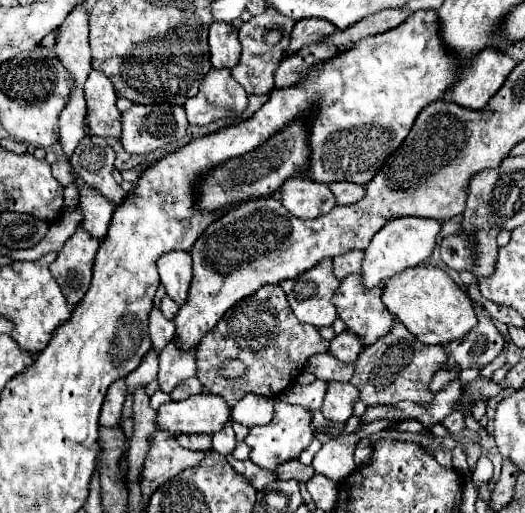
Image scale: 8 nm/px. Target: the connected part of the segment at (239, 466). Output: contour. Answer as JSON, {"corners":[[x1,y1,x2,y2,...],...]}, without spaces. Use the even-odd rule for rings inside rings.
{"corners":[[232,455,226,457,226,461,232,465,232,469,240,475,244,475,256,489,264,489,264,485,270,485,272,481,276,481,276,473,268,471,268,469,260,469,258,465,254,465,252,461,238,461]]}

